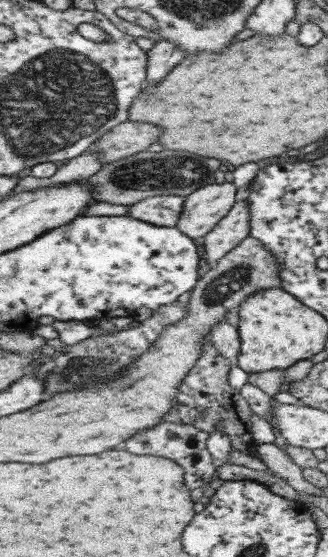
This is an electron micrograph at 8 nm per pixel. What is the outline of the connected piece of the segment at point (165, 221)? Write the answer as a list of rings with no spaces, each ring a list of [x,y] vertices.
[[[153,196],[133,204],[128,216],[154,226],[177,227],[185,205],[185,196]]]

